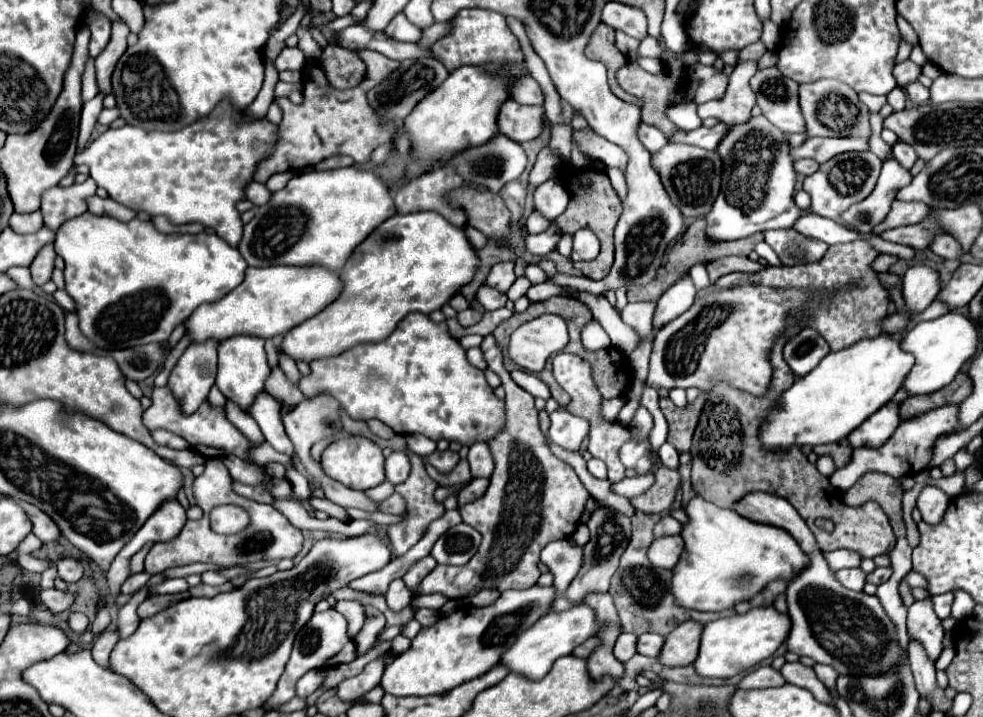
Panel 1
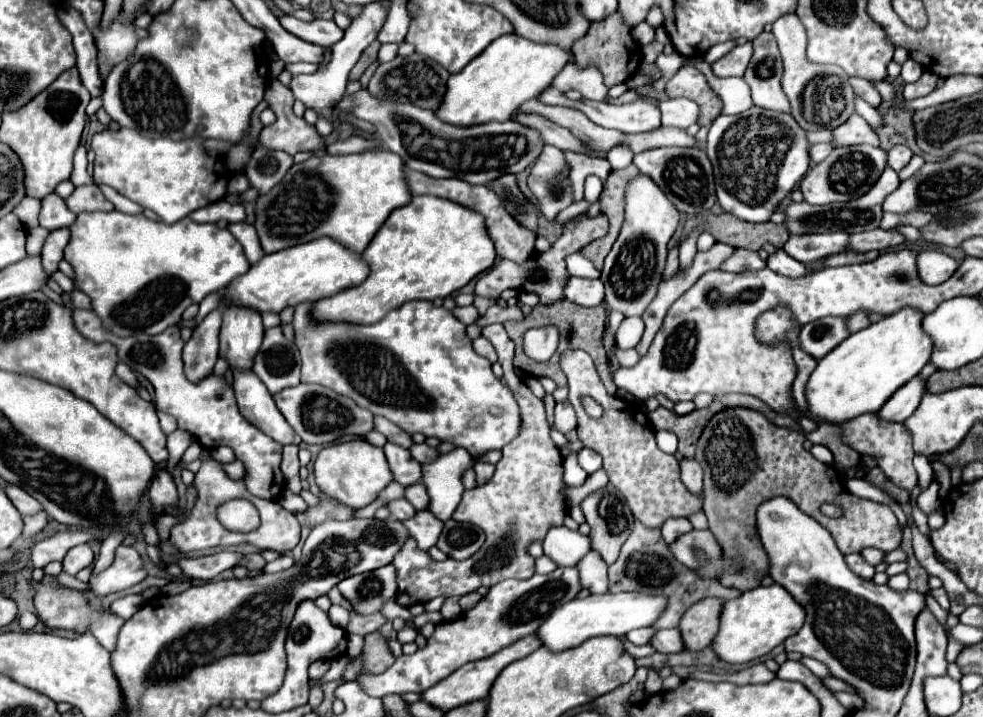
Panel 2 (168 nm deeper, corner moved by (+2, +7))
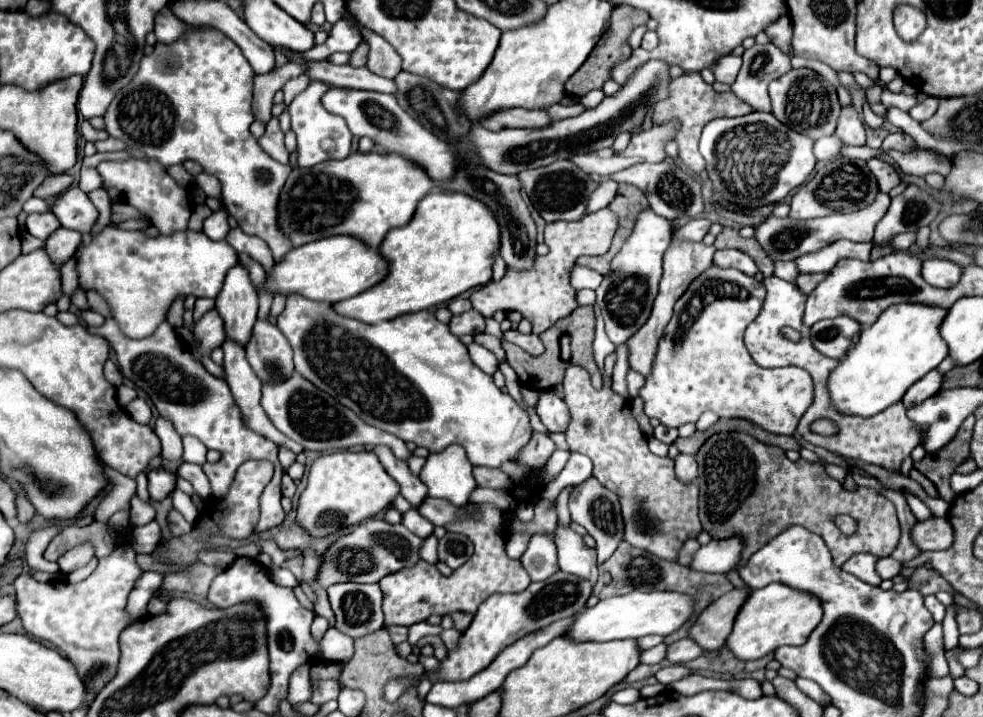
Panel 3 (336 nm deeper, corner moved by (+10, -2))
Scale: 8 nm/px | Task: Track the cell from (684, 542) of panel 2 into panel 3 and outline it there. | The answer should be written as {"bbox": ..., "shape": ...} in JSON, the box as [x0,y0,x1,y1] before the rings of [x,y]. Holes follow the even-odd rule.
{"bbox":[691,536,745,572],"shape":[[[731,536],[725,540],[711,540],[707,546],[701,546],[693,556],[691,568],[699,572],[729,572],[733,570],[743,552],[745,540],[741,536]]]}

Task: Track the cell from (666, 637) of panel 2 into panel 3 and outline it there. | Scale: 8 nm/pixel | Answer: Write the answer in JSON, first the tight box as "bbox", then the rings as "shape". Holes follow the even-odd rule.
{"bbox":[667,638,703,664],"shape":[[[685,638],[685,640],[679,640],[669,646],[667,660],[671,664],[681,664],[681,662],[691,662],[691,660],[699,658],[701,654],[703,654],[701,646],[697,646],[697,642],[693,638]]]}

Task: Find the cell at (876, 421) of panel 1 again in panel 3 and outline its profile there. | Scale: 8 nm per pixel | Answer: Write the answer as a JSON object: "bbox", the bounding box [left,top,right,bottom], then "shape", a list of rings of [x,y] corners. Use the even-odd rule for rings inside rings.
{"bbox":[903,370,943,406],"shape":[[[931,370],[927,376],[923,376],[921,380],[917,380],[903,396],[903,402],[905,406],[915,406],[915,404],[921,404],[923,400],[927,400],[929,396],[937,394],[941,390],[941,380],[943,380],[943,374],[939,370]]]}

